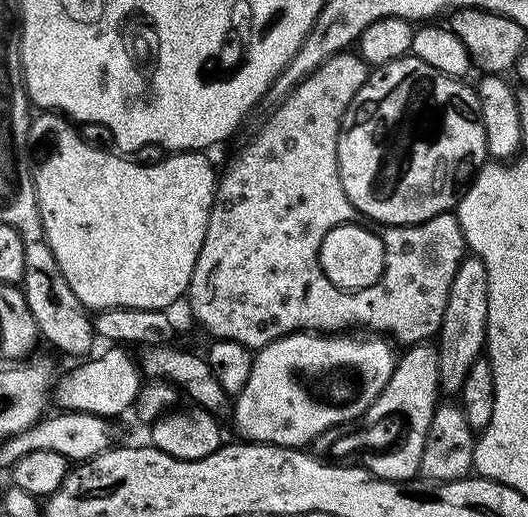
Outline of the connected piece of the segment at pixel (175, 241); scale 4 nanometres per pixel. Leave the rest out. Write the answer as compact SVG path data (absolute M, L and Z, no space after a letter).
M39 113L39 116L31 123L31 135L35 139L48 139L49 142L55 143L51 147L51 152L43 159L43 164L40 165L36 171L33 171L33 178L35 181L35 192L39 198L39 212L41 213L41 221L45 229L45 237L49 241L49 249L53 249L53 257L57 257L57 265L61 265L61 273L65 273L65 281L69 281L69 289L73 289L73 293L77 293L77 297L83 302L84 307L88 309L102 309L104 307L132 307L133 309L167 309L170 308L170 303L175 303L178 299L182 300L187 294L187 286L193 277L193 269L197 265L197 257L201 253L201 245L205 241L205 229L209 225L209 213L211 207L215 203L215 189L217 186L217 170L206 158L208 157L201 151L180 151L178 153L168 154L168 159L159 159L156 163L151 163L146 167L143 163L134 163L134 158L124 157L122 154L116 153L114 150L106 151L103 147L94 147L91 143L86 143L77 132L76 128L62 114L59 113Z

